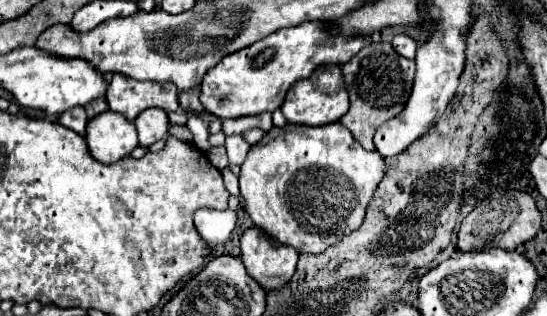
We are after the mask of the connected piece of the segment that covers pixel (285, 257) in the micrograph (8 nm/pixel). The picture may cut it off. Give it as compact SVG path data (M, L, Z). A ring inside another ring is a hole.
M248 228L242 238L242 262L246 272L266 290L280 290L296 272L298 254L288 246L272 240L260 228Z

